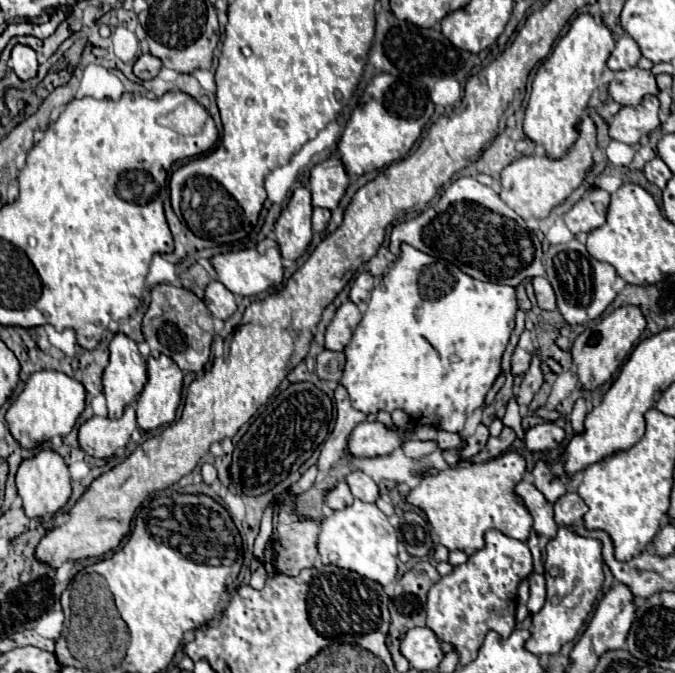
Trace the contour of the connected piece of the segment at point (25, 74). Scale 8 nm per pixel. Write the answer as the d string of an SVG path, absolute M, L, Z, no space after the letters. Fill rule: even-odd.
M22 44L14 46L10 60L12 60L12 70L14 70L14 74L16 74L20 80L30 80L30 78L36 76L36 72L38 72L38 62L36 62L36 52L34 52L32 48L22 46Z

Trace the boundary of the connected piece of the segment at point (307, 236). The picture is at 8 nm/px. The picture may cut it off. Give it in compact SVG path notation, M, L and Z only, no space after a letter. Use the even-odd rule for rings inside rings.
M300 186L292 192L290 202L276 220L274 228L282 258L296 260L306 252L312 240L310 218L312 218L312 196L306 186Z

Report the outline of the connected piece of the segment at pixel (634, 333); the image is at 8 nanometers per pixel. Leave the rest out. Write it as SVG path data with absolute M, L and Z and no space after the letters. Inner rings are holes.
M624 306L604 316L602 320L590 322L588 328L574 340L572 344L572 362L576 366L578 386L584 390L596 390L604 382L612 378L612 374L624 364L628 354L632 352L636 340L646 328L646 318L636 306Z

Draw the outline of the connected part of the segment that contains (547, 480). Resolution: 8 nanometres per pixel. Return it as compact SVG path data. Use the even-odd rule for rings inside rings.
M538 460L532 468L532 476L534 476L534 486L542 492L548 502L556 502L563 494L566 488L562 484L562 480L550 472L546 460Z

